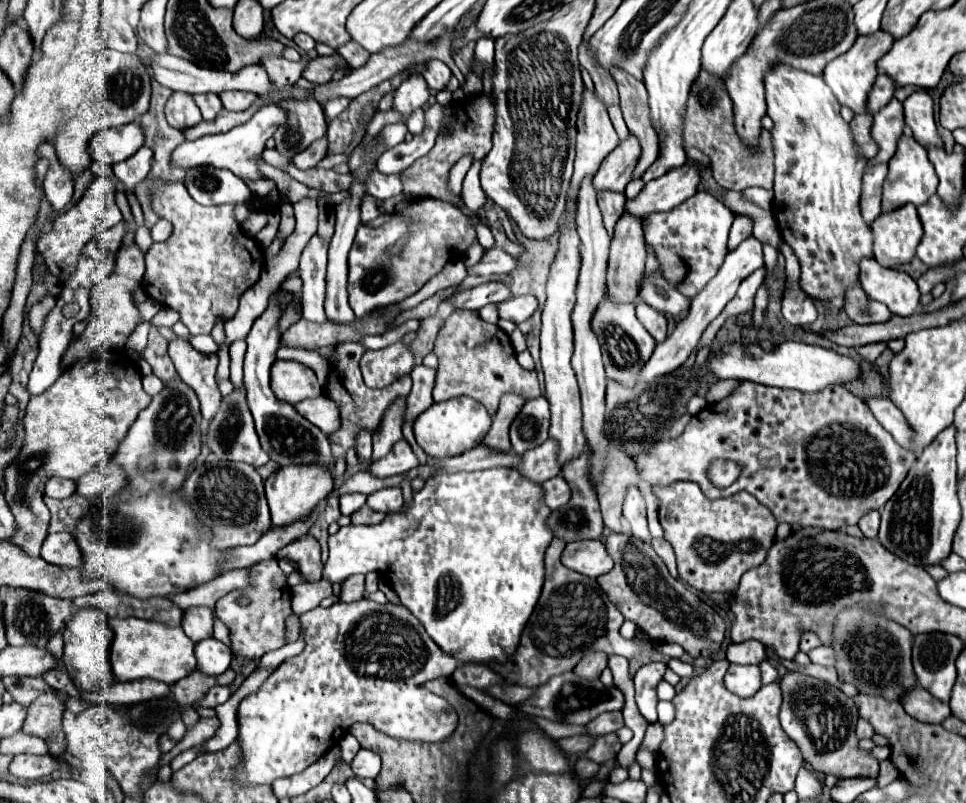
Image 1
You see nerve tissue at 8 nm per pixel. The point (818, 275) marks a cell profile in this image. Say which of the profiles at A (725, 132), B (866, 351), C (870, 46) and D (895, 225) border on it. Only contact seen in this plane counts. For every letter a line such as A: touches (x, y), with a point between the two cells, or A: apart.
A: touches (773, 159)
B: apart
C: touches (831, 91)
D: touches (872, 239)

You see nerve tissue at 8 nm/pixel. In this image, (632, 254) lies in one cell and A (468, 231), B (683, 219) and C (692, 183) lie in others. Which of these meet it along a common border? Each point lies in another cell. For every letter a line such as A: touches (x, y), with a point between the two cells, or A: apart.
A: apart
B: touches (643, 233)
C: touches (633, 212)

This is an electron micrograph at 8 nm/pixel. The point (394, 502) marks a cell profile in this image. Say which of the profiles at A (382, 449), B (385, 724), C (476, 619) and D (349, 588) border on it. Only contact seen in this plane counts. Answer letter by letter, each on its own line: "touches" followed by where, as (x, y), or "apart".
A: apart
B: apart
C: touches (396, 512)
D: apart

